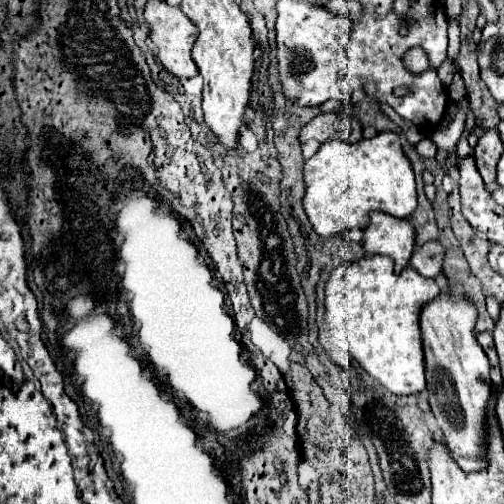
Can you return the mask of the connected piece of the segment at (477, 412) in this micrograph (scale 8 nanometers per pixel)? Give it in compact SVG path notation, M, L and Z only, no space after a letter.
M450 281L448 287L422 307L420 331L426 363L426 383L432 413L444 433L444 441L450 447L456 463L472 473L486 467L482 439L486 437L486 401L490 397L492 381L488 375L488 359L482 347L476 343L474 325L478 311L472 299L466 295L460 281Z

